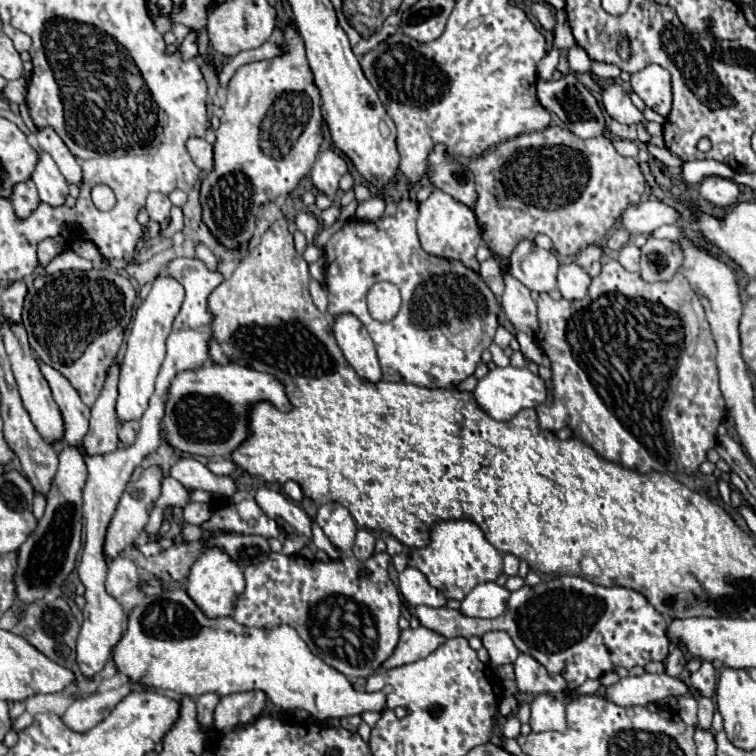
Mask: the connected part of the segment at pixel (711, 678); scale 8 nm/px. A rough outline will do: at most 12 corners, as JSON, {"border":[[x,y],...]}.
{"border":[[708,660],[692,674],[692,686],[712,696],[716,670]]}

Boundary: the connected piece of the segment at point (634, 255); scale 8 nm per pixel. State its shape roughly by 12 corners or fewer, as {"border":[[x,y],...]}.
{"border":[[634,244],[624,246],[618,256],[624,268],[638,268],[638,252]]}

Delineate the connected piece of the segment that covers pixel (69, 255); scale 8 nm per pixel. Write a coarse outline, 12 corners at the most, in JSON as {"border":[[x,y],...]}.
{"border":[[74,252],[56,256],[46,266],[46,274],[62,270],[92,270],[92,262]]}

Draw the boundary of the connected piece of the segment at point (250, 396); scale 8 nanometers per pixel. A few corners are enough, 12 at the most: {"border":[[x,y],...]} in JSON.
{"border":[[238,364],[174,378],[164,426],[174,448],[228,456],[248,406],[290,410],[284,386]]}

